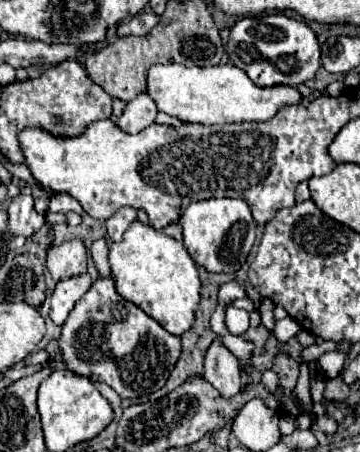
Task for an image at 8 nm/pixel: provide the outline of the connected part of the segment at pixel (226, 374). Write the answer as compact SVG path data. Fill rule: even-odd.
M215 339L205 353L203 379L211 383L223 395L223 399L233 399L241 391L239 361L223 347L219 339Z

